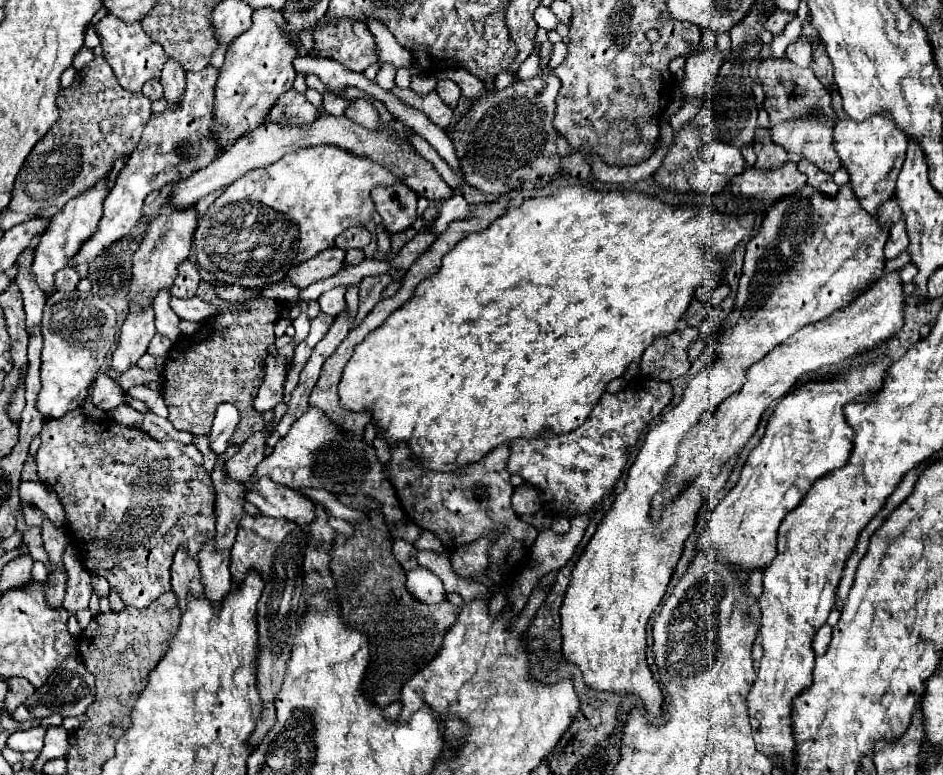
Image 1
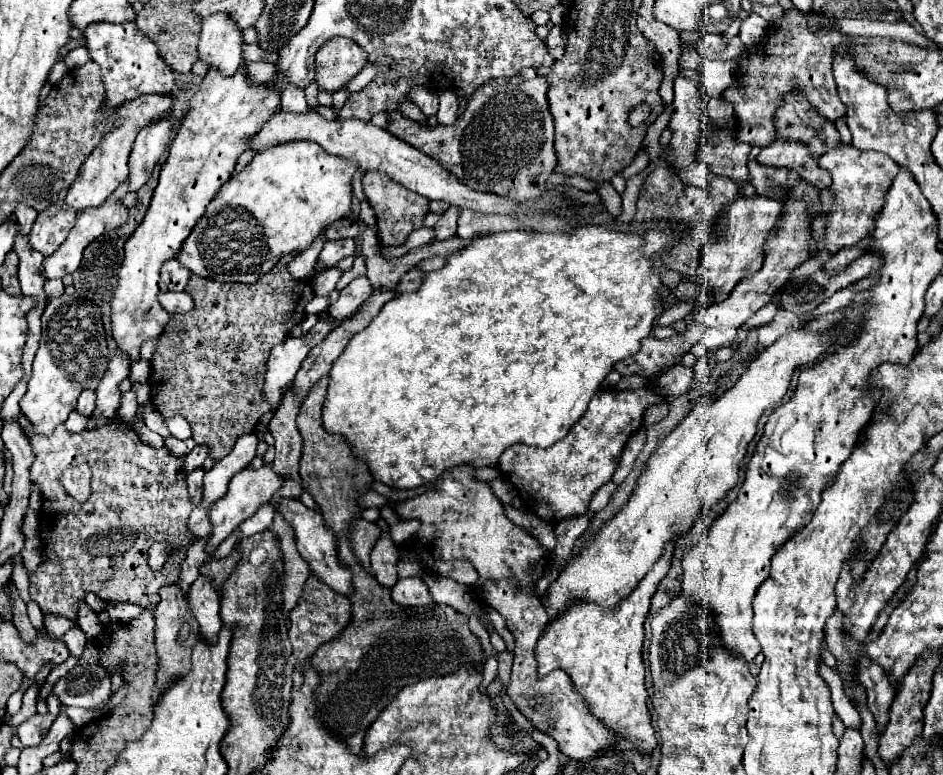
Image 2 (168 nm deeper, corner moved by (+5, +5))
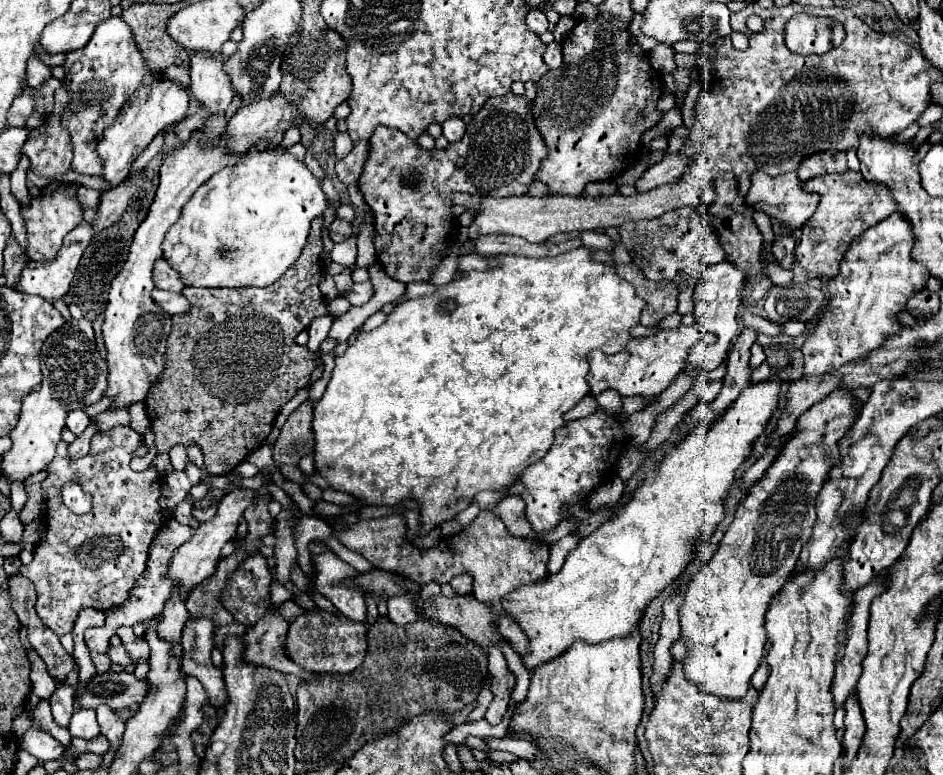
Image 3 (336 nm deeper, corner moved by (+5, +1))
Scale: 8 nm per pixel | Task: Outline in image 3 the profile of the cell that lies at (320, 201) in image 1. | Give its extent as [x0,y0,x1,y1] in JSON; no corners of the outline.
[162,151,326,287]

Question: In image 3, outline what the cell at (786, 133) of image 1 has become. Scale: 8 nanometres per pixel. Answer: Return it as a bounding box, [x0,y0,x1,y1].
[744,171,818,231]

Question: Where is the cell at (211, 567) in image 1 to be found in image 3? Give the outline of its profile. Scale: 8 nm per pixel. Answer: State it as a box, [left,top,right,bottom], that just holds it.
[182,617,226,709]

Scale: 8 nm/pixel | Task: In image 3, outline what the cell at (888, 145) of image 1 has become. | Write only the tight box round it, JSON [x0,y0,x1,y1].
[794,171,896,277]

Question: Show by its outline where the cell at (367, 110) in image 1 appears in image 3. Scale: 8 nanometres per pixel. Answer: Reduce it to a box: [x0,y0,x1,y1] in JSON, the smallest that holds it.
[358,93,548,285]

